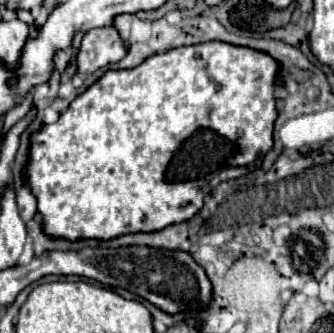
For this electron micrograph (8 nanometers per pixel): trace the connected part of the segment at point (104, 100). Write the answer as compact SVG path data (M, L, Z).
M217 40L173 48L165 54L155 54L153 58L147 58L141 66L131 70L109 70L101 80L97 80L83 94L79 94L55 124L43 126L37 134L31 136L31 160L27 174L31 192L37 198L37 208L45 216L45 232L53 238L67 238L67 240L79 240L79 238L109 240L131 232L155 232L165 226L191 220L203 208L203 198L211 188L215 188L219 182L241 178L247 172L261 168L265 154L273 148L273 124L279 116L275 98L277 72L279 62L271 58L267 52Z

